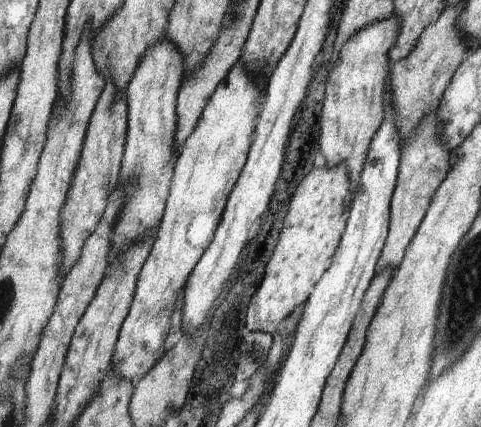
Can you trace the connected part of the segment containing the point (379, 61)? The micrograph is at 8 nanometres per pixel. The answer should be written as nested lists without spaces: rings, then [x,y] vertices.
[[[393,12],[383,22],[373,22],[357,30],[339,50],[337,62],[325,78],[324,99],[319,116],[318,150],[325,160],[325,168],[335,168],[345,162],[351,198],[357,190],[365,155],[371,138],[383,122],[383,96],[389,62],[387,50],[399,34],[399,18]]]

